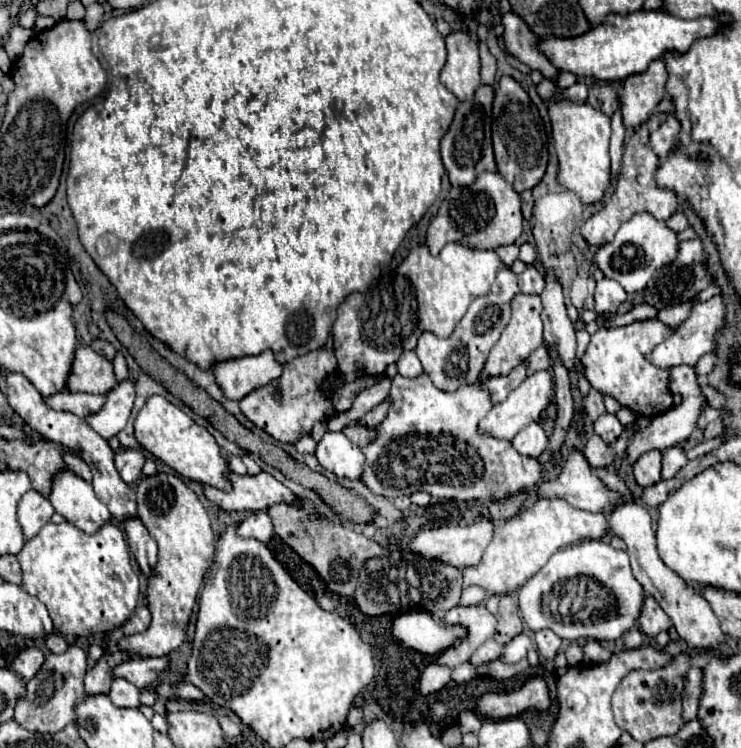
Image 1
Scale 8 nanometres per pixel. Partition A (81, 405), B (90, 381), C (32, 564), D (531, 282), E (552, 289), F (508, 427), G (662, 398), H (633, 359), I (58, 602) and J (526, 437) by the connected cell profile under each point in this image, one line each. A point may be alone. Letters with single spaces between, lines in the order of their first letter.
A
B
C I
D
E
F
G H
J

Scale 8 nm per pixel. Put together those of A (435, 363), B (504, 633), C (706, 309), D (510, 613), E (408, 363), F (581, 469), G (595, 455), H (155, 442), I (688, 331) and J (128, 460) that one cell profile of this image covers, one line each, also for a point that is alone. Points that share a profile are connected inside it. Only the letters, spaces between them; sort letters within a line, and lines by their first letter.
A
B D
C I
E
F
G
H
J

